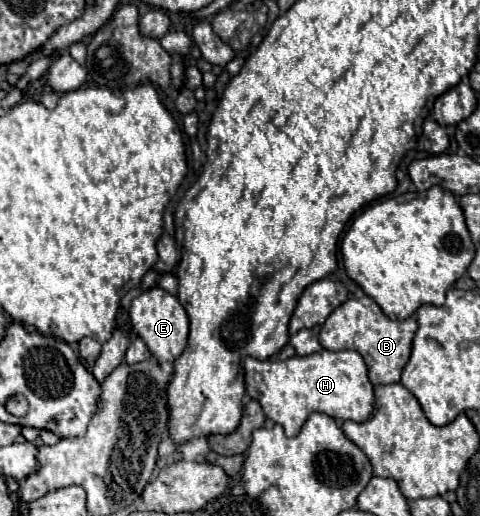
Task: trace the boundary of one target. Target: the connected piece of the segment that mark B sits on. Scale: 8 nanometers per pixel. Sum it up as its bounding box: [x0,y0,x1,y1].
[320,297,418,385]

